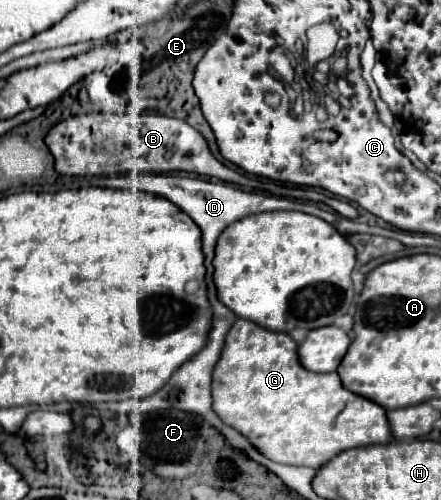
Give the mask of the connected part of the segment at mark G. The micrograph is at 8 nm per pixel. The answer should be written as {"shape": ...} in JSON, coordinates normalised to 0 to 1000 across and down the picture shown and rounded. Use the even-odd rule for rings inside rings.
{"shape":[[[549,636],[517,664],[503,712],[485,736],[481,800],[490,828],[512,848],[544,860],[599,912],[635,928],[726,936],[780,900],[893,884],[866,812],[780,776],[762,744],[726,748],[694,740],[676,720],[676,688],[649,664],[617,664]]]}

